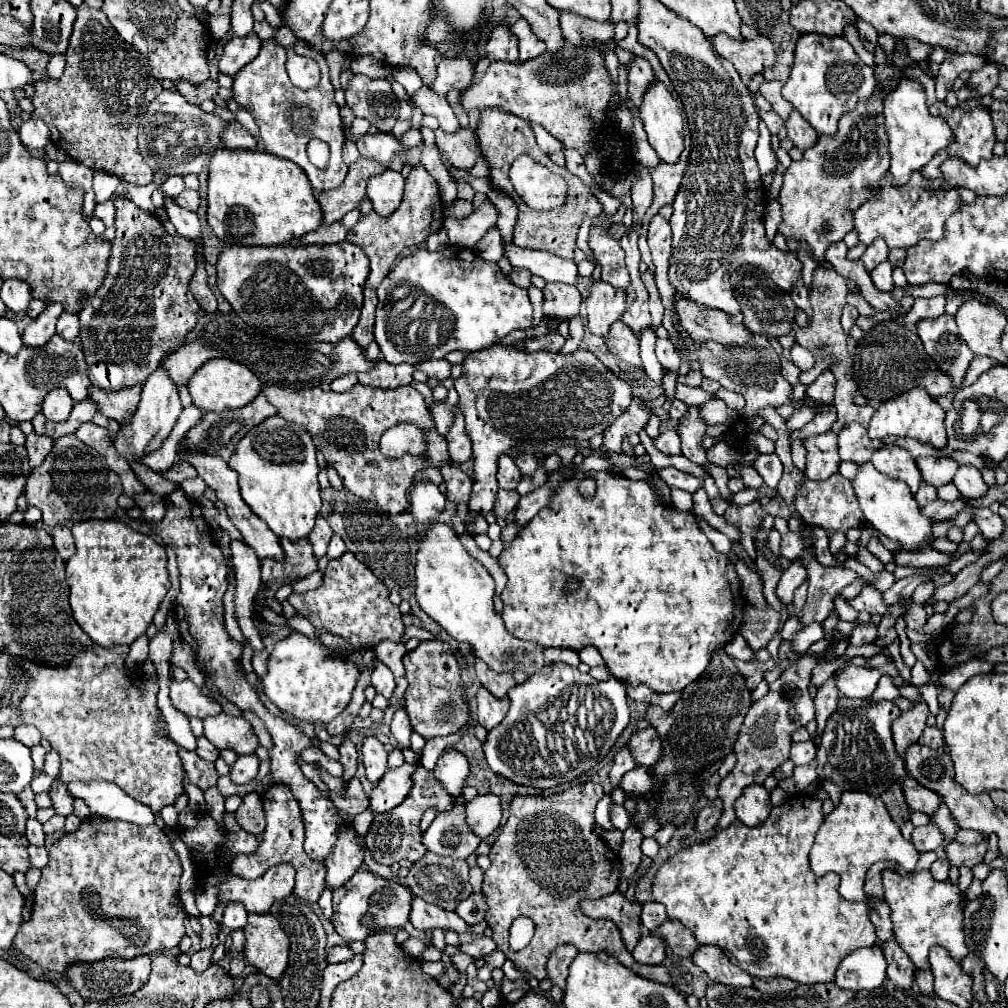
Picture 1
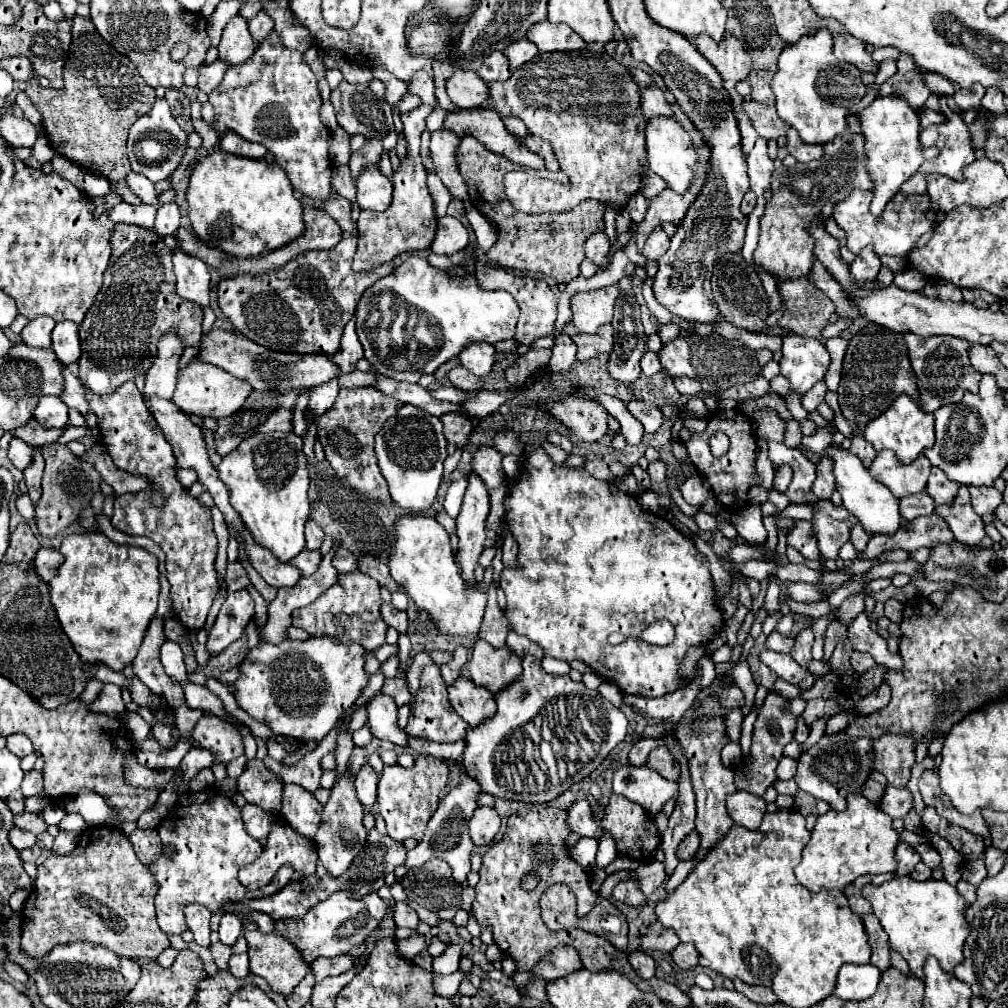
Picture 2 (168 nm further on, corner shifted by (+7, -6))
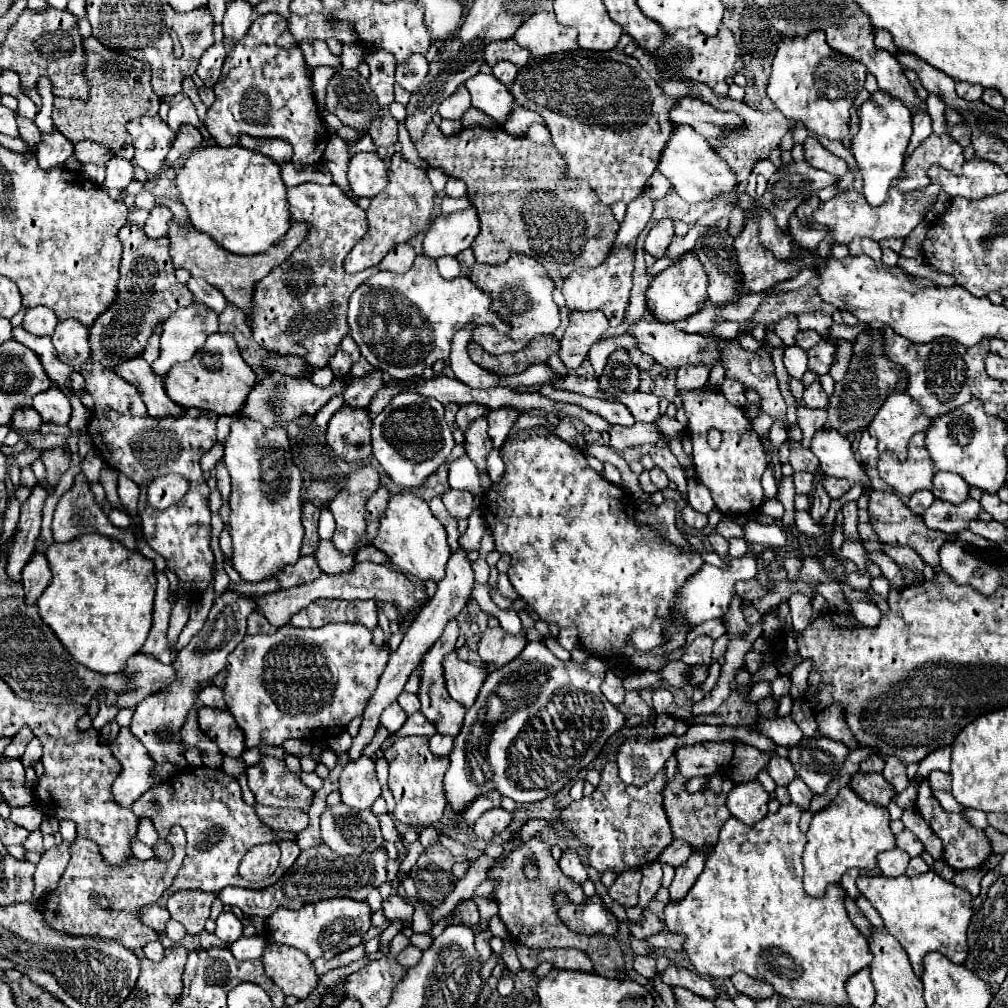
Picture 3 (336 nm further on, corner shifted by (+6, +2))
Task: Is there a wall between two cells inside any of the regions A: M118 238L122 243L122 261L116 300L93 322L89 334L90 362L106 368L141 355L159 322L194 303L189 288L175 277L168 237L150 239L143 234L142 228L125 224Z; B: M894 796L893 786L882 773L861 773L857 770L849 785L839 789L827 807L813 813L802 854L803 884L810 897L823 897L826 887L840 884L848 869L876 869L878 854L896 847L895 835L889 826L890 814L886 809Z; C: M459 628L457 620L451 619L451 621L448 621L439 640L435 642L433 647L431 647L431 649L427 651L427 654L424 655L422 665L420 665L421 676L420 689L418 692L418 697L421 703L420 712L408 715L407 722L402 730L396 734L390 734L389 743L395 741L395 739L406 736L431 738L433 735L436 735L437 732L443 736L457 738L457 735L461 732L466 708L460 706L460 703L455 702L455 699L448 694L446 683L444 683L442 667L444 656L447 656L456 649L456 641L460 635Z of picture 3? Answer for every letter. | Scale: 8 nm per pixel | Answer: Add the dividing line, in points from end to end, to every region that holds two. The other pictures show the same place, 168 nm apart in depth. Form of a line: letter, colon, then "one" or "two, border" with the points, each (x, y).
A: one
B: two, border (847, 786), (867, 802), (873, 802), (885, 808)
C: two, border (420, 711), (430, 721), (438, 731)

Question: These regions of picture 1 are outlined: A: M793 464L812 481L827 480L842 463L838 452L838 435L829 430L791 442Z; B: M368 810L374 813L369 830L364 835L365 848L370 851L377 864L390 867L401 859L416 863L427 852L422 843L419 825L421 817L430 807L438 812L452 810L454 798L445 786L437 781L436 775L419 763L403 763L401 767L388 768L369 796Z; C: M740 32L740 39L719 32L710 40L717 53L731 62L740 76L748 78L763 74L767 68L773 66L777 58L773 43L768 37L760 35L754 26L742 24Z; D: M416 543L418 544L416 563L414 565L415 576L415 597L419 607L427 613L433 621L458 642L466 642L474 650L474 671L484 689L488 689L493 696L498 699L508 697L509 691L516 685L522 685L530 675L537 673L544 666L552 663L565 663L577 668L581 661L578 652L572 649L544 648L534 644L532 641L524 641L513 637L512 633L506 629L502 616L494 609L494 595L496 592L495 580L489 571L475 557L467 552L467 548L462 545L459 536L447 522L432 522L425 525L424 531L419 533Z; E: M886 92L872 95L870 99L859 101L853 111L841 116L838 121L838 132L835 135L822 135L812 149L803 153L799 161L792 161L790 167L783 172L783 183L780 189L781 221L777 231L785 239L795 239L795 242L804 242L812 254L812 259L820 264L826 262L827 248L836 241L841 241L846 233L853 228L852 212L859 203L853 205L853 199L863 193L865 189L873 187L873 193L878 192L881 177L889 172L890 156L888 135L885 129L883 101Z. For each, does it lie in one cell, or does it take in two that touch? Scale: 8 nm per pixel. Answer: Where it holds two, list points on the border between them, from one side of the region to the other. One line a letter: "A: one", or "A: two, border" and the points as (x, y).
A: two, border (804, 440), (803, 446), (806, 449), (804, 472)
B: two, border (418, 763), (412, 774), (412, 786), (404, 799), (390, 810), (374, 814)
C: one
D: two, border (475, 657), (480, 658), (496, 672), (517, 669), (529, 676)
E: one

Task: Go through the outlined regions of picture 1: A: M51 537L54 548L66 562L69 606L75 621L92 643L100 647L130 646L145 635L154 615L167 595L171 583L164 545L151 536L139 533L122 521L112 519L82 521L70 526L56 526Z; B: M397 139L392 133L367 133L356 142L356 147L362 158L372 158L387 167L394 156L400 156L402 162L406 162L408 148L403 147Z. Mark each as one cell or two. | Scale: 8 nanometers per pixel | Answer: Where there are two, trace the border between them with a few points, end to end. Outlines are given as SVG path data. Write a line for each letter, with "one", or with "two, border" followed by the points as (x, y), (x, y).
A: two, border (71, 527), (70, 533), (75, 552), (66, 562)
B: one

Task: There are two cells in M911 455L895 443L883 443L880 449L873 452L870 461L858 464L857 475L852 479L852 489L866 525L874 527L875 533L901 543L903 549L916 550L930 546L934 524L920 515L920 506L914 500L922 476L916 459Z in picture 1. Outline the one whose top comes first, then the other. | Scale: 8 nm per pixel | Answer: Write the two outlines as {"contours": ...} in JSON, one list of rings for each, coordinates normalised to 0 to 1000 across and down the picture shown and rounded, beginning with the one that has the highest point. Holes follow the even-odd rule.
{"contours":[[[[876,439],[866,448],[863,459],[875,469],[902,482],[903,489],[910,489],[915,479],[915,472],[909,455],[902,447],[888,439]]],[[[859,457],[851,460],[850,471],[845,475],[845,485],[859,515],[859,521],[867,523],[868,529],[894,539],[895,544],[900,546],[923,542],[927,520],[913,511],[913,502],[908,498],[907,490],[903,489],[898,478],[872,469],[863,457]]]]}

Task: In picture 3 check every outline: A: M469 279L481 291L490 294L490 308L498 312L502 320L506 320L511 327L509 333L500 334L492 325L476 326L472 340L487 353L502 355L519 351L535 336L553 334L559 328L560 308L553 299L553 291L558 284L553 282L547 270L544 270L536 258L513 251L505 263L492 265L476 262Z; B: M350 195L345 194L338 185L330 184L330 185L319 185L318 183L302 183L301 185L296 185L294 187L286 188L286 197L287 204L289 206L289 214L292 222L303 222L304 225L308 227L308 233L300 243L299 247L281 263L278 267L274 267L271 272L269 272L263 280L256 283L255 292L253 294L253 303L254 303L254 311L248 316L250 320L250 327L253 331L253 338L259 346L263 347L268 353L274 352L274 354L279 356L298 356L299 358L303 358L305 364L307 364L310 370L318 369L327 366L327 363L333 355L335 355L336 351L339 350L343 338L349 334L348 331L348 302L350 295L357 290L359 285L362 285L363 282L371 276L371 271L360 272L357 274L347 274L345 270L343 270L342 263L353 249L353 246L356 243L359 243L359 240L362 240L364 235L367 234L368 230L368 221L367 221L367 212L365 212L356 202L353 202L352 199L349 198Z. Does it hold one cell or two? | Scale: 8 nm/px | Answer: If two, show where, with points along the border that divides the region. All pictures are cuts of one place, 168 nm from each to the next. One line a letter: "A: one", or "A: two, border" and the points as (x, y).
A: one
B: one

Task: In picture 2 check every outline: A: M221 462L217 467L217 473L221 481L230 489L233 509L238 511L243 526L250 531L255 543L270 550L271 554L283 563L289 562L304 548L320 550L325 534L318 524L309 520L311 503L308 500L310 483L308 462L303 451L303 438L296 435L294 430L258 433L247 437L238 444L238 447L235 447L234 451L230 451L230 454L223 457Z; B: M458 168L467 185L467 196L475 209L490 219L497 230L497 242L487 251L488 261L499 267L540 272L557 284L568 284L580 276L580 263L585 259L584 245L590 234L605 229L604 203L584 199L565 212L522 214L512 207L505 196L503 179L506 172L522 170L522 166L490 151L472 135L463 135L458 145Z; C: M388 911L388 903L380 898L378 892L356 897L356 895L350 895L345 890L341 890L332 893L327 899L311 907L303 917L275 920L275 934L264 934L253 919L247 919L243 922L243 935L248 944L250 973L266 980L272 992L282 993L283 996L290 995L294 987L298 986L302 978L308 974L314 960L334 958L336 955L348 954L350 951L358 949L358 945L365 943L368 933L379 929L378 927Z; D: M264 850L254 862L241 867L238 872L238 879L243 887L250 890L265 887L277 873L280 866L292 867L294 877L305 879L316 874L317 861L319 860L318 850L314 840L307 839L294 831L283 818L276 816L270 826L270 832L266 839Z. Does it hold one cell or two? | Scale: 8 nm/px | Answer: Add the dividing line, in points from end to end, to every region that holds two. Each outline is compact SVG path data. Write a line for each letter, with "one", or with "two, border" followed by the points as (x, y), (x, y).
A: two, border (309, 520), (304, 524), (305, 547)
B: one
C: two, border (276, 934), (281, 934), (287, 938), (309, 965)
D: one

